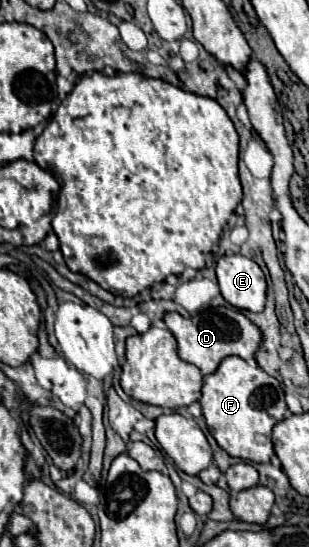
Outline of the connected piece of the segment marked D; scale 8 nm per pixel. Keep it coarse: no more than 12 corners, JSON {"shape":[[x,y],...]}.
{"shape":[[229,304],[165,314],[179,358],[203,374],[255,358],[263,332]]}

